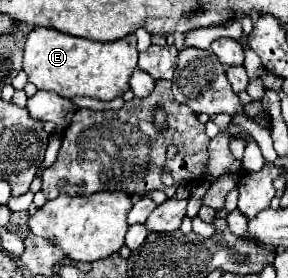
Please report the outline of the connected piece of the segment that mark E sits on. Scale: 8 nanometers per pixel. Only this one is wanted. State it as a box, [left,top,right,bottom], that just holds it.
[24,28,138,100]

